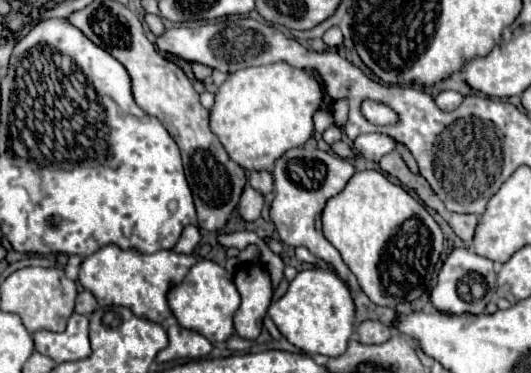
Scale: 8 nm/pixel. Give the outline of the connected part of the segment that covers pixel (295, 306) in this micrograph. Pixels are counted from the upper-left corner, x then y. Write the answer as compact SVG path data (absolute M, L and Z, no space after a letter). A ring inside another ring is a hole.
M309 268L299 272L287 294L269 306L269 316L273 318L279 332L303 352L339 356L345 352L353 332L355 306L347 286L335 274Z

